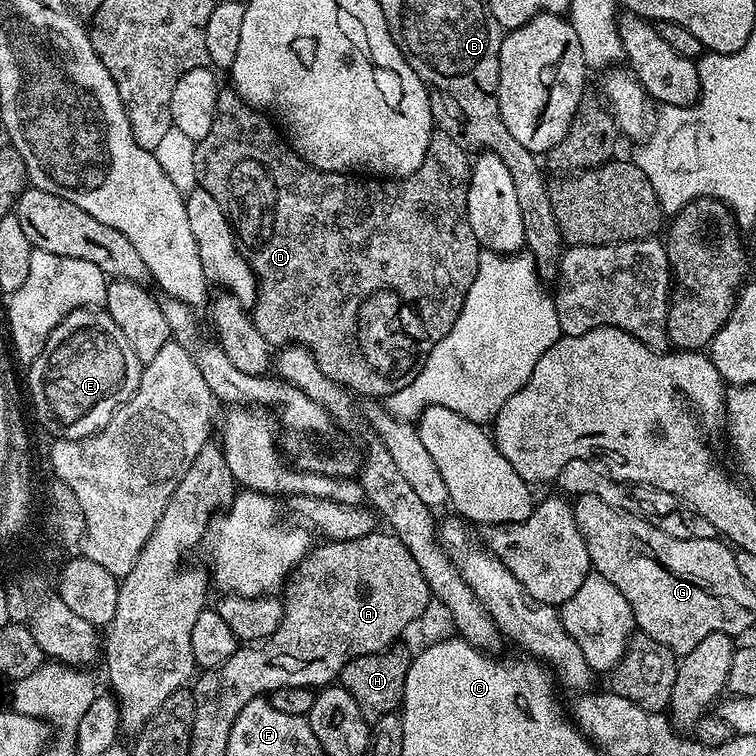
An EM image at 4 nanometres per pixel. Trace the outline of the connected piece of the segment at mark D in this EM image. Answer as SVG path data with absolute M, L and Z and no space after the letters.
M231 86L221 87L216 94L216 113L214 114L214 123L210 126L210 131L206 134L206 138L195 141L196 149L194 150L194 170L196 171L196 183L199 187L206 190L206 194L210 194L210 198L214 198L214 202L218 202L218 206L228 216L228 223L232 226L232 231L238 237L238 243L246 253L248 265L252 268L252 273L256 276L256 303L250 309L250 315L254 326L258 330L258 334L262 334L262 338L266 338L266 342L273 346L287 346L290 344L301 344L306 350L310 350L310 354L318 362L318 366L322 370L322 374L326 374L331 380L335 381L349 393L357 392L360 396L382 396L389 398L396 391L402 390L403 387L409 386L414 378L420 372L420 365L424 363L424 359L430 354L430 350L437 344L445 334L454 326L454 322L458 318L458 314L464 305L466 294L470 290L470 286L474 282L474 278L478 274L478 266L480 265L481 246L478 238L474 238L474 230L470 230L470 218L468 217L468 187L470 186L470 178L472 177L472 160L466 151L465 145L459 139L456 140L448 132L433 131L430 138L430 146L426 150L426 158L422 162L422 166L414 174L403 178L361 178L356 174L346 172L323 172L320 168L315 168L312 164L305 162L299 154L294 151L286 143L285 137L278 131L277 125L267 120L263 111L251 108L249 104L236 93L236 89Z

